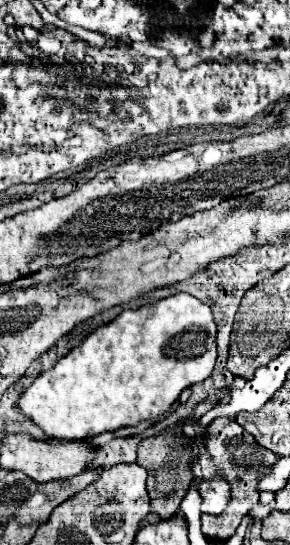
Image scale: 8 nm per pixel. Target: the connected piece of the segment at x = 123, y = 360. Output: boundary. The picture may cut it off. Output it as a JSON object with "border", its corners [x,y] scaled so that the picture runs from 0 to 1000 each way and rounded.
{"border":[[[607,539],[607,543],[579,543],[566,550],[545,550],[517,561],[490,561],[476,569],[428,569],[400,587],[345,598],[338,606],[324,606],[276,635],[262,635],[234,653],[221,653],[221,661],[207,661],[207,668],[193,668],[193,675],[166,679],[166,683],[145,683],[124,701],[110,701],[110,708],[76,723],[69,730],[69,752],[83,760],[97,760],[166,800],[179,800],[186,807],[290,807],[290,804],[310,804],[310,800],[331,800],[331,796],[359,796],[359,793],[400,793],[414,785],[441,785],[441,782],[476,782],[483,774],[497,771],[524,771],[552,760],[566,760],[628,723],[628,716],[655,712],[662,705],[683,705],[697,697],[710,697],[731,679],[738,679],[738,668],[745,668],[745,591],[738,591],[738,580],[731,580],[731,569],[724,561],[697,558],[690,550],[662,547],[655,539]]]}

